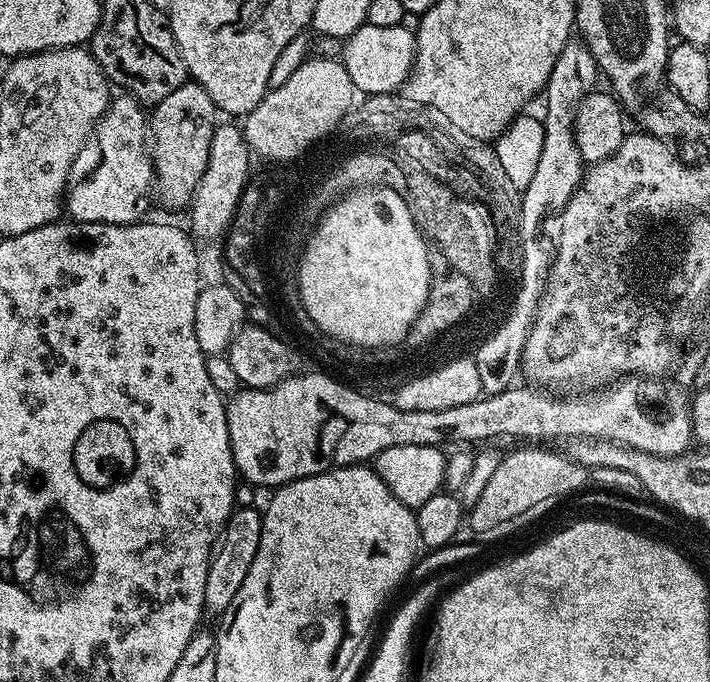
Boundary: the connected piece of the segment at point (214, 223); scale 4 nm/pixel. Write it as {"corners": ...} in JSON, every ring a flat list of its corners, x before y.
{"corners":[[219,123,212,132,206,170,203,171,202,180,196,187,188,212,191,222,189,229,195,239,218,240,227,231,240,201,241,190,250,176,248,156,250,157,250,149,243,129,239,125]]}

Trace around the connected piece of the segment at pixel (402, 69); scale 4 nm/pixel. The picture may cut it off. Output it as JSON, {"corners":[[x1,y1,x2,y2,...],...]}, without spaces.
{"corners":[[367,23,347,36,343,44,342,63,357,93,367,97,392,94,403,89,408,75,412,73,412,63,416,61,416,33,411,27,404,24,374,26]]}

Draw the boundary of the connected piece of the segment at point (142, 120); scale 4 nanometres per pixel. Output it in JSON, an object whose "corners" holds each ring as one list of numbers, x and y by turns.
{"corners":[[116,95,109,99,108,108,94,129,94,144,96,140,100,161,92,177,80,180,76,185,73,183,66,192,66,212,80,224,134,224,143,221,148,212,148,195,151,197,154,192,150,124,145,109,132,96]]}

